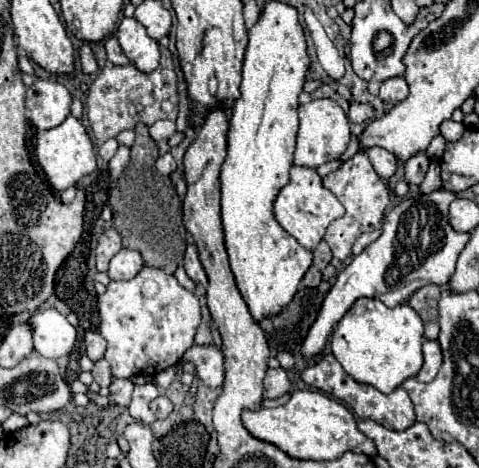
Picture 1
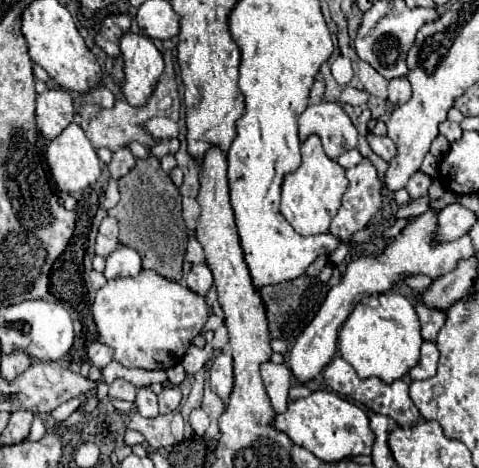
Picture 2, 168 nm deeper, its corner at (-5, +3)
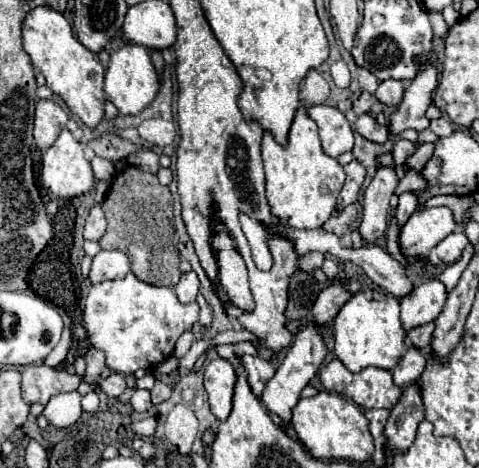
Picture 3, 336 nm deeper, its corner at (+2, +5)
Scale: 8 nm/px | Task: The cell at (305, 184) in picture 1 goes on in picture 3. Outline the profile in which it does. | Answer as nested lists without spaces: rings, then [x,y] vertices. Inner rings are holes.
[[[304,107],[296,111],[286,147],[278,145],[272,135],[264,133],[262,159],[266,169],[266,199],[272,215],[294,229],[322,227],[336,209],[336,197],[344,185],[344,169],[336,159],[322,151],[318,127],[306,115]]]

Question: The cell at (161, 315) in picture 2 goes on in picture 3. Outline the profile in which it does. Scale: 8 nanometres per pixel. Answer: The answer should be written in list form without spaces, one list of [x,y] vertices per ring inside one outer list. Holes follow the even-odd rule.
[[[128,273],[124,279],[90,287],[84,307],[84,327],[90,343],[106,353],[106,365],[110,369],[120,373],[134,373],[138,369],[152,371],[172,355],[178,337],[198,321],[198,309],[196,301],[182,305],[176,299],[174,287],[148,285],[134,273]]]

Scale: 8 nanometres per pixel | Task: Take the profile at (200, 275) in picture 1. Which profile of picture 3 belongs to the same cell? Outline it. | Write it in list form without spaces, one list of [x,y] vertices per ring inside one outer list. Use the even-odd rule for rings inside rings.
[[[188,271],[188,273],[182,273],[178,285],[174,287],[176,289],[176,295],[178,295],[178,301],[180,303],[192,303],[198,295],[198,289],[200,289],[200,281],[198,281],[198,275],[194,271]]]

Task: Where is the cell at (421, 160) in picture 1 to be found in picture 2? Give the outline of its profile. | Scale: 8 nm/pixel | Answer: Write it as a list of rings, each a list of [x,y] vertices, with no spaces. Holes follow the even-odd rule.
[[[417,171],[417,173],[409,179],[409,183],[407,183],[407,187],[405,187],[405,189],[409,191],[411,201],[415,201],[415,199],[419,199],[419,197],[427,195],[429,185],[431,185],[431,177],[429,177],[429,175],[425,175],[425,173],[421,173],[421,171]]]

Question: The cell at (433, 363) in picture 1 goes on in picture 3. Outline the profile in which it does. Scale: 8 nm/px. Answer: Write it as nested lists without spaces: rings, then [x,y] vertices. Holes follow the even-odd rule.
[[[408,345],[408,351],[404,353],[404,357],[400,359],[400,363],[392,371],[394,383],[398,387],[402,387],[402,389],[408,387],[410,383],[414,383],[420,377],[420,373],[424,371],[424,367],[426,367],[426,355],[424,355],[424,351],[420,351],[414,345]]]

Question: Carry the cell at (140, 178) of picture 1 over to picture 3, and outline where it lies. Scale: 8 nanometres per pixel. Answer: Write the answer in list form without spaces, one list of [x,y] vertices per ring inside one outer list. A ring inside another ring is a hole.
[[[134,165],[124,167],[116,173],[110,193],[102,203],[108,229],[106,235],[100,239],[102,249],[118,249],[128,255],[132,263],[132,271],[138,279],[150,285],[166,285],[172,287],[180,279],[178,271],[178,251],[174,245],[174,215],[172,215],[174,199],[170,189],[158,183],[154,173],[142,171]]]

